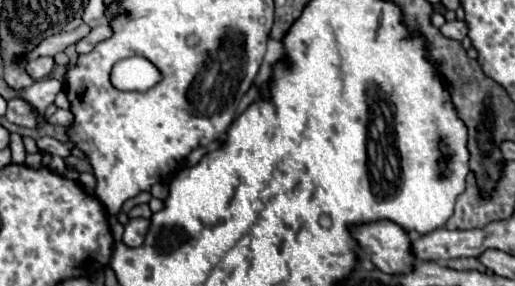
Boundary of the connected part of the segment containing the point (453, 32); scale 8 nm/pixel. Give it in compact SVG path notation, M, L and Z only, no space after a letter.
M450 21L450 23L444 23L440 27L440 33L446 37L446 39L452 39L452 41L462 41L466 37L466 25L464 21Z

